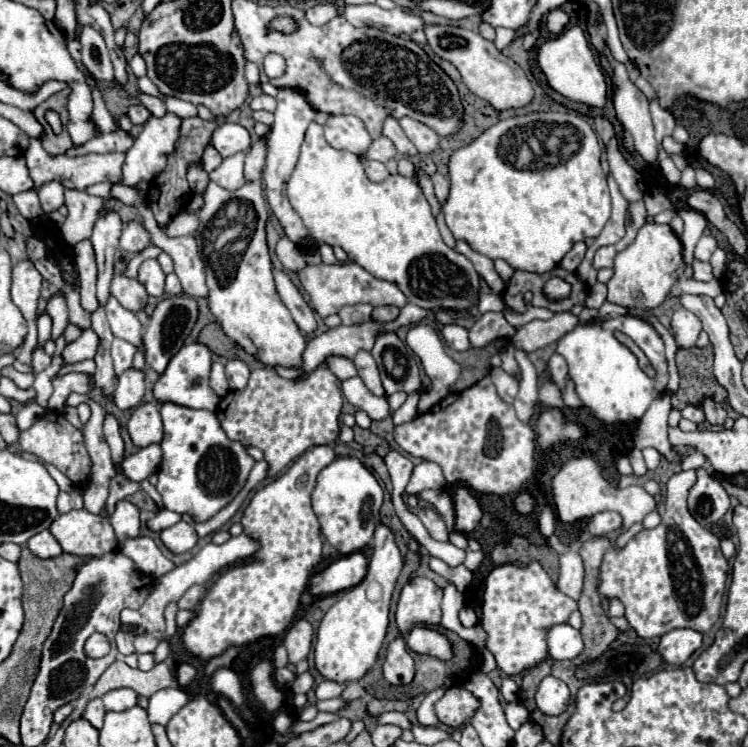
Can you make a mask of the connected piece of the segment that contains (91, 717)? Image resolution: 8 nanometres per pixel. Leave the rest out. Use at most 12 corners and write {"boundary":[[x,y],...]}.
{"boundary":[[101,699],[89,701],[83,713],[93,727],[103,727]]}

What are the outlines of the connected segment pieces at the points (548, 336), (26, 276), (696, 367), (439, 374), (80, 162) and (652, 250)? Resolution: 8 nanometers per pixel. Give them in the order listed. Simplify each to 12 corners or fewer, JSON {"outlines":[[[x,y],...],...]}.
{"outlines":[[[571,313],[517,327],[513,345],[533,353],[577,327]],[[25,259],[13,265],[13,303],[27,319],[29,335],[19,361],[31,363],[37,345],[41,273]],[[713,345],[677,349],[673,409],[727,399],[713,375]],[[427,325],[407,333],[431,387],[419,397],[427,413],[453,393],[459,365],[445,353],[439,335]],[[39,139],[25,151],[35,187],[59,179],[83,191],[121,183],[125,153],[47,155]],[[669,225],[615,257],[607,301],[659,307],[683,269]]]}

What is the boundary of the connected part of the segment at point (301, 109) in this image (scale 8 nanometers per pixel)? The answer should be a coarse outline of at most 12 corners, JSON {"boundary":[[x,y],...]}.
{"boundary":[[283,87],[267,135],[267,201],[287,237],[307,237],[285,185],[315,109]]}

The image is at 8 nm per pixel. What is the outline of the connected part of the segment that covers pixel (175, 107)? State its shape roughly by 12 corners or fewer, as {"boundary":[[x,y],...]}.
{"boundary":[[163,97],[171,113],[181,119],[197,115],[195,105],[177,97]]}

